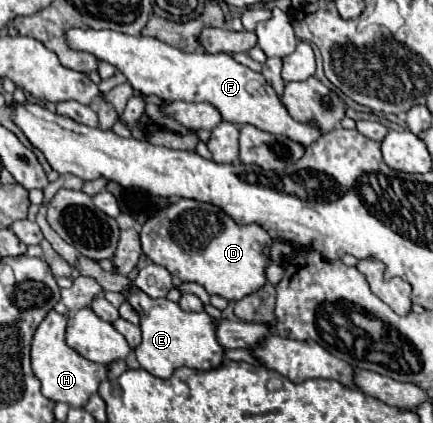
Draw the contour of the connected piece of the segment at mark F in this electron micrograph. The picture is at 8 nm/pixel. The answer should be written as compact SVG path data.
M69 28L65 32L65 40L69 44L69 48L73 50L81 50L81 52L91 52L97 60L109 62L113 64L121 74L125 74L125 78L129 80L129 84L139 90L141 94L155 94L159 96L163 102L167 100L185 100L185 102L209 102L211 106L215 106L221 114L223 120L233 122L233 124L251 124L259 130L271 132L271 134L283 134L295 142L299 142L301 146L311 146L319 136L321 130L317 126L313 126L311 122L297 122L287 108L283 108L283 102L279 100L279 96L275 94L275 90L263 80L263 76L259 72L249 70L247 66L235 62L229 54L219 52L219 54L205 54L205 52L183 52L167 42L161 42L157 38L149 38L149 36L129 36L123 32L115 32L115 30L93 30L93 28Z

